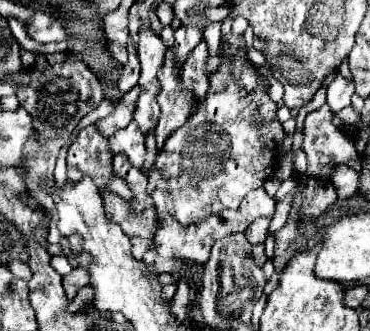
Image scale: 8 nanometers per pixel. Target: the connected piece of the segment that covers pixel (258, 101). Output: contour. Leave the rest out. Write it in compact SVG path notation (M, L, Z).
M228 35L220 45L220 67L210 75L210 87L204 97L204 103L196 103L188 121L176 129L164 143L162 149L156 151L156 159L148 171L150 179L168 181L170 199L174 205L174 217L180 225L188 225L192 221L202 221L208 215L214 215L222 209L238 209L240 201L248 191L262 187L262 183L274 175L278 161L274 153L264 145L260 133L260 119L276 119L278 105L270 99L268 87L262 83L260 67L248 59L248 49L244 37Z

